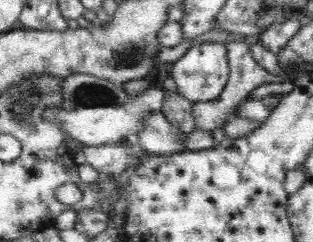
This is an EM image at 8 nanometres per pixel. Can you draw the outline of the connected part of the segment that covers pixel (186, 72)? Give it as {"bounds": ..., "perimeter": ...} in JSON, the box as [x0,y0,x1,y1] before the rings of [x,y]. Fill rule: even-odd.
{"bounds":[171,42,229,102],"perimeter":[[[206,42],[190,47],[185,54],[172,64],[171,76],[178,92],[192,102],[213,101],[225,89],[229,77],[229,62],[226,44]]]}

